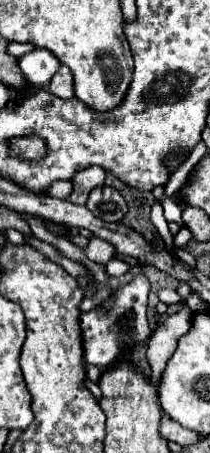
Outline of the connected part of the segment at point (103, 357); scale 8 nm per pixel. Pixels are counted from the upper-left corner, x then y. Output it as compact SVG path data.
M136 277L130 285L116 291L112 297L106 299L104 307L92 309L80 315L80 331L82 331L82 347L84 347L84 361L96 367L106 369L114 361L118 361L124 353L124 347L132 349L138 341L144 341L150 335L148 319L146 319L146 299L148 299L150 283L146 277Z

